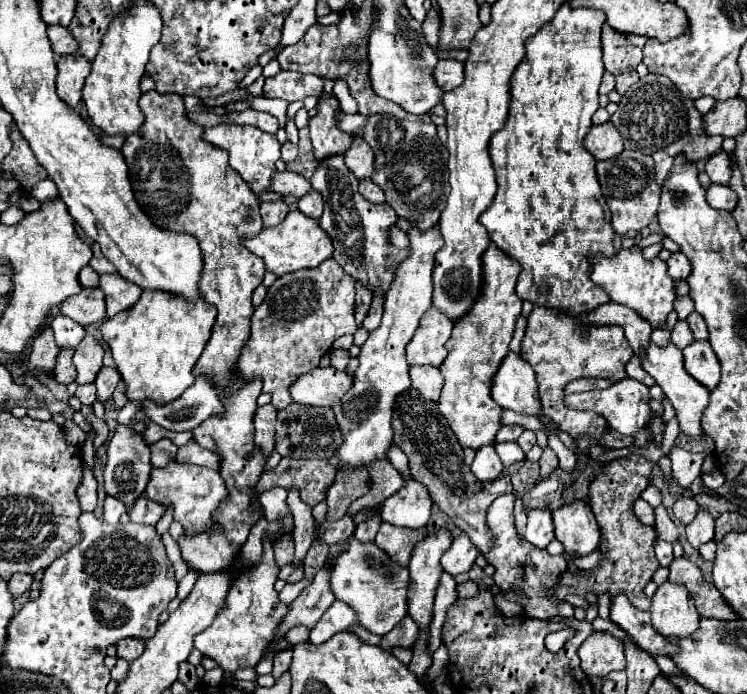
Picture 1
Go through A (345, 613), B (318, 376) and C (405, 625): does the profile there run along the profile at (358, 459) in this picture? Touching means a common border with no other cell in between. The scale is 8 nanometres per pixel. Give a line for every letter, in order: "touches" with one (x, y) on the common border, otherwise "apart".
A: apart
B: touches (346, 391)
C: apart

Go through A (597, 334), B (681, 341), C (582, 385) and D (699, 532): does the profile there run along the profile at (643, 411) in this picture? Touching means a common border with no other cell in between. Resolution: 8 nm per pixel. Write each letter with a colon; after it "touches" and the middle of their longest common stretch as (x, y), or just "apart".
A: touches (586, 410)
B: apart
C: touches (589, 390)
D: apart

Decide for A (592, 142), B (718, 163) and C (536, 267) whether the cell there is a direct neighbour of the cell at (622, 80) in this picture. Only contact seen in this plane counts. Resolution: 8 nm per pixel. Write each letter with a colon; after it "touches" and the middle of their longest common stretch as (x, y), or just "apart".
A: apart
B: apart
C: touches (601, 47)

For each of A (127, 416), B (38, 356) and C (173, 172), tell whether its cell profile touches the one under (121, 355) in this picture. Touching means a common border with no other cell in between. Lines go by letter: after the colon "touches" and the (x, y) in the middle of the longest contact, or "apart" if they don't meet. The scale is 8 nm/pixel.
A: touches (135, 402)
B: apart
C: touches (210, 333)

